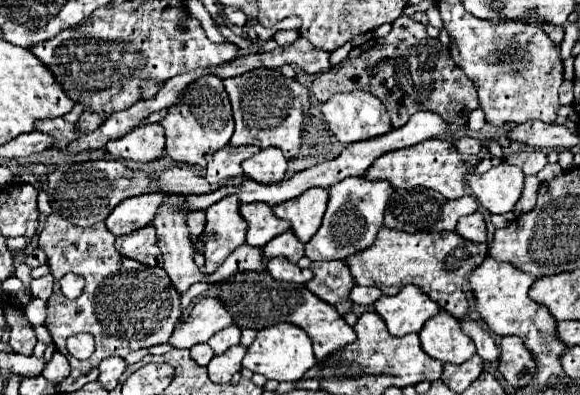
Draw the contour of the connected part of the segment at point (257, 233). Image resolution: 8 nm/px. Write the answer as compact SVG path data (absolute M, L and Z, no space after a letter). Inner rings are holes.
M266 203L240 205L240 215L248 223L246 245L250 247L264 247L270 239L290 229L290 223L274 217L272 207Z

